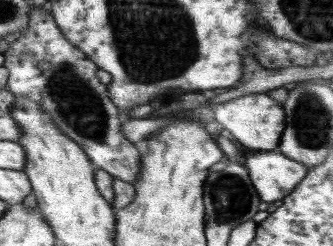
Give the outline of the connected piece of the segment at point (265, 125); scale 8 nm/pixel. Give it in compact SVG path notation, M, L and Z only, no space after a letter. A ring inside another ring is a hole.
M267 92L249 93L226 103L221 103L214 109L214 119L232 133L232 137L248 147L260 151L275 150L279 147L285 124L285 111L283 107L272 99Z

